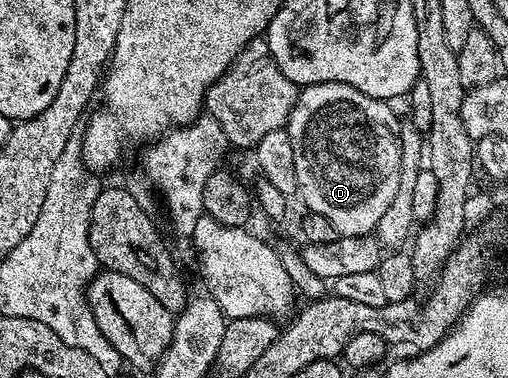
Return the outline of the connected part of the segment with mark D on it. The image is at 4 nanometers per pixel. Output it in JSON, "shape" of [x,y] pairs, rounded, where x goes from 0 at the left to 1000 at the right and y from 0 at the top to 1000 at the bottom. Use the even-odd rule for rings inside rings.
{"shape":[[[614,220],[598,228],[589,243],[573,317],[565,323],[561,339],[577,373],[577,426],[585,437],[585,489],[589,492],[585,516],[587,524],[596,524],[598,550],[604,558],[632,563],[632,574],[644,577],[654,590],[656,606],[663,606],[667,624],[730,622],[742,585],[750,585],[758,553],[766,553],[766,532],[774,532],[776,516],[781,513],[781,489],[789,468],[789,405],[785,402],[789,357],[781,344],[781,325],[778,336],[778,304],[770,296],[770,283],[768,270],[726,257],[677,220]]]}

